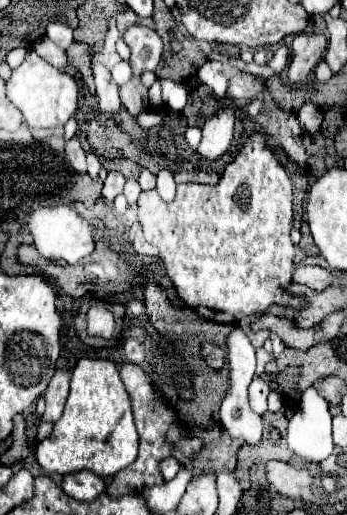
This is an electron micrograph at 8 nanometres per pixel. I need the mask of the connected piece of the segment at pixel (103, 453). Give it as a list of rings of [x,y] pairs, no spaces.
[[[81,359],[73,369],[71,391],[61,419],[55,423],[53,433],[37,445],[39,465],[47,473],[65,475],[87,469],[107,479],[135,461],[137,445],[131,403],[117,365],[107,359]]]

